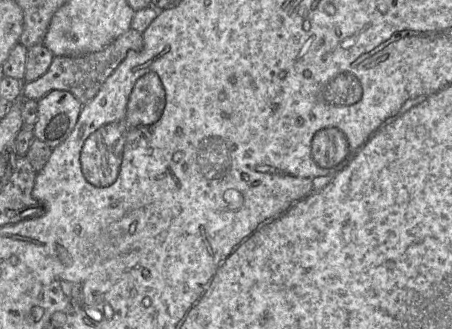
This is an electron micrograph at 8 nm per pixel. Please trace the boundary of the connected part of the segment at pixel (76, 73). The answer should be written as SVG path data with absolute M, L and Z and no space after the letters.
M130 28L99 52L80 56L54 56L44 75L32 82L24 82L22 95L25 99L39 100L53 90L64 90L69 91L84 105L97 95L103 83L126 58L130 50L141 51L142 48L143 35Z

